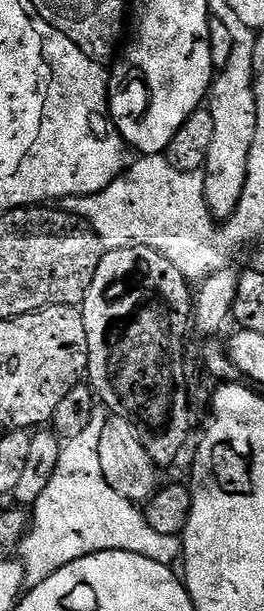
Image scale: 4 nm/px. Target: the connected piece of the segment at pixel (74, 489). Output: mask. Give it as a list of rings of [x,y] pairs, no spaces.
[[[95,412],[92,424],[80,432],[80,436],[69,439],[60,452],[60,464],[56,464],[56,472],[52,472],[52,481],[40,495],[32,507],[32,521],[26,538],[20,547],[20,561],[26,573],[26,586],[39,586],[48,580],[60,568],[72,564],[89,554],[99,554],[105,550],[132,552],[144,556],[148,560],[156,560],[156,564],[173,567],[179,561],[182,552],[182,540],[179,536],[164,536],[156,532],[152,524],[148,524],[145,513],[135,503],[124,500],[108,480],[104,480],[104,472],[100,472],[100,432],[104,432],[107,415]]]

